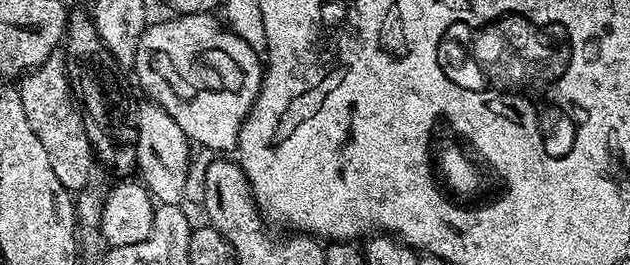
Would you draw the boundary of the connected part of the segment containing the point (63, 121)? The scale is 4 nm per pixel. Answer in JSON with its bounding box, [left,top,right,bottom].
[20,57,96,191]

